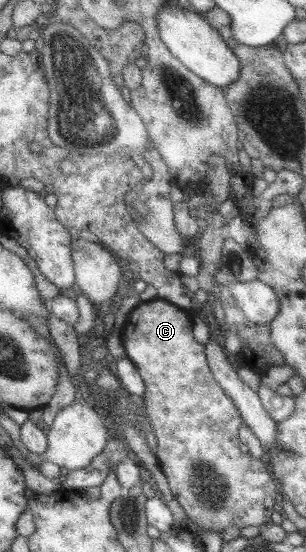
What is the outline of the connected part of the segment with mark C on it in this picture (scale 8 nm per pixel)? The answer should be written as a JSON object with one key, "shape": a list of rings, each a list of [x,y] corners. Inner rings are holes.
{"shape":[[[159,298],[141,301],[126,315],[120,330],[124,352],[143,379],[144,390],[135,397],[141,402],[141,416],[145,415],[155,433],[155,450],[158,466],[168,487],[183,511],[188,523],[203,530],[221,532],[229,527],[261,527],[270,522],[277,494],[276,479],[269,472],[269,464],[241,452],[237,430],[244,422],[233,401],[219,387],[211,375],[203,344],[195,341],[192,324],[195,316],[174,304]]]}

